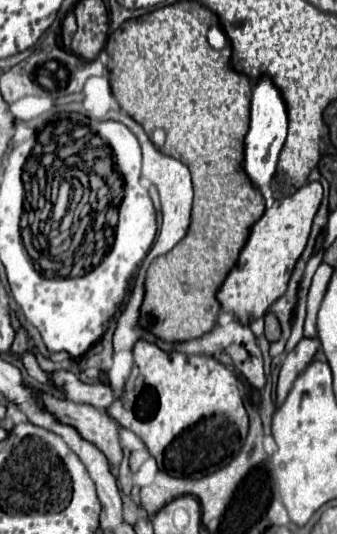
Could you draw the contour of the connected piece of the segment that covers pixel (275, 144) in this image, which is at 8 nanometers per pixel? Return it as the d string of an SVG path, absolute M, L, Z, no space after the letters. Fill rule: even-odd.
M260 78L252 90L252 116L250 116L250 130L244 138L244 172L248 174L252 186L262 190L264 186L270 184L276 164L278 164L278 154L284 146L286 140L286 130L288 130L288 118L286 118L286 104L272 84L270 78Z

